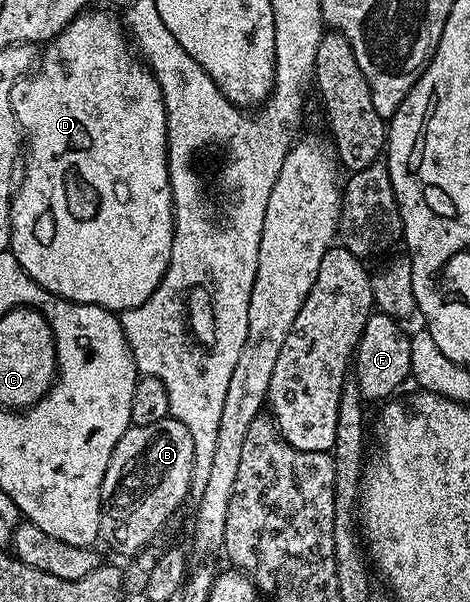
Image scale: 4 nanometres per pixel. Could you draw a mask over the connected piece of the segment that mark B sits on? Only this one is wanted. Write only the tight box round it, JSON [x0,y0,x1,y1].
[100,415,194,555]

